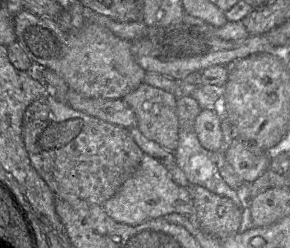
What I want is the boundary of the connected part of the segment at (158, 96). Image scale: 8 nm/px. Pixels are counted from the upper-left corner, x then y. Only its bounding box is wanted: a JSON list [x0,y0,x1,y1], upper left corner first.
[122,83,179,152]

